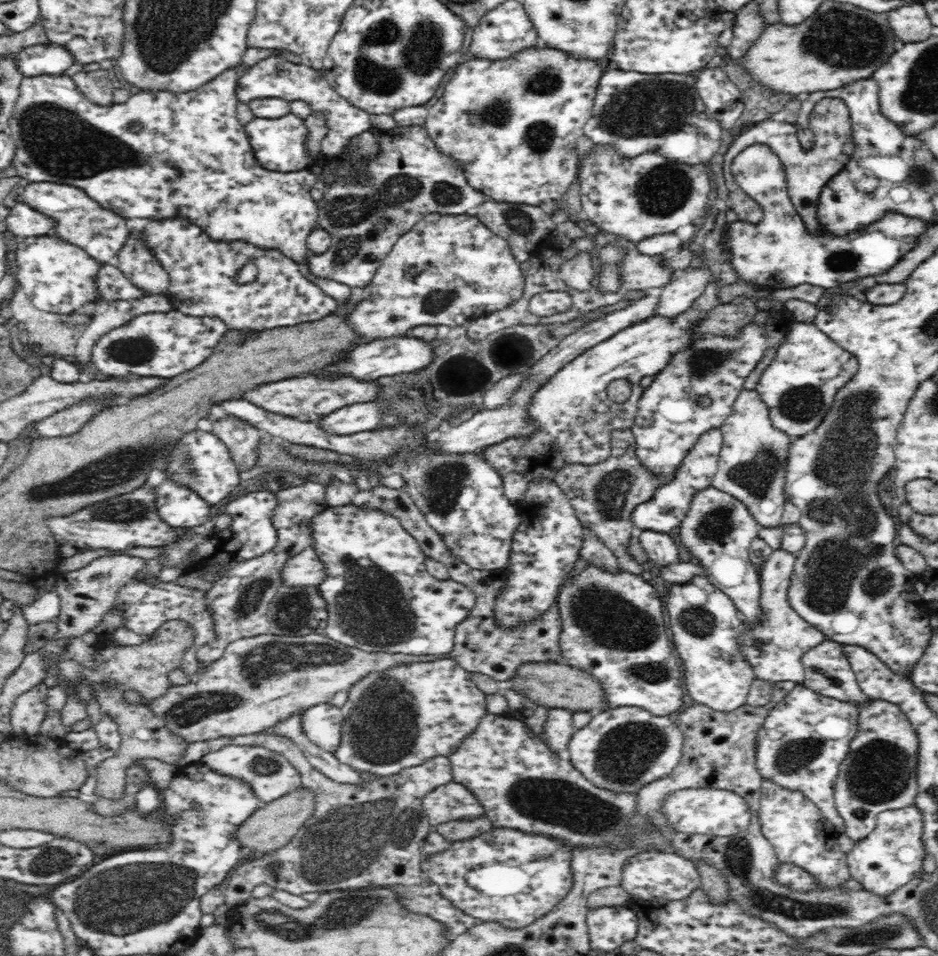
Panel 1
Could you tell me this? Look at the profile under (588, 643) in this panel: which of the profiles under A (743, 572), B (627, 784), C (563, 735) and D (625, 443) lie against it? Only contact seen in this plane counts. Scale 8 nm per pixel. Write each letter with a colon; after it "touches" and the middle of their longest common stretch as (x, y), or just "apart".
A: apart
B: touches (639, 707)
C: apart
D: touches (630, 572)

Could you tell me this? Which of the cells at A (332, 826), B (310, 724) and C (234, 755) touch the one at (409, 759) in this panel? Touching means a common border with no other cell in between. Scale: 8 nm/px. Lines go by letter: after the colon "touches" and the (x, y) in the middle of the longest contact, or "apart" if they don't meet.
A: touches (407, 767)
B: touches (341, 729)
C: apart

